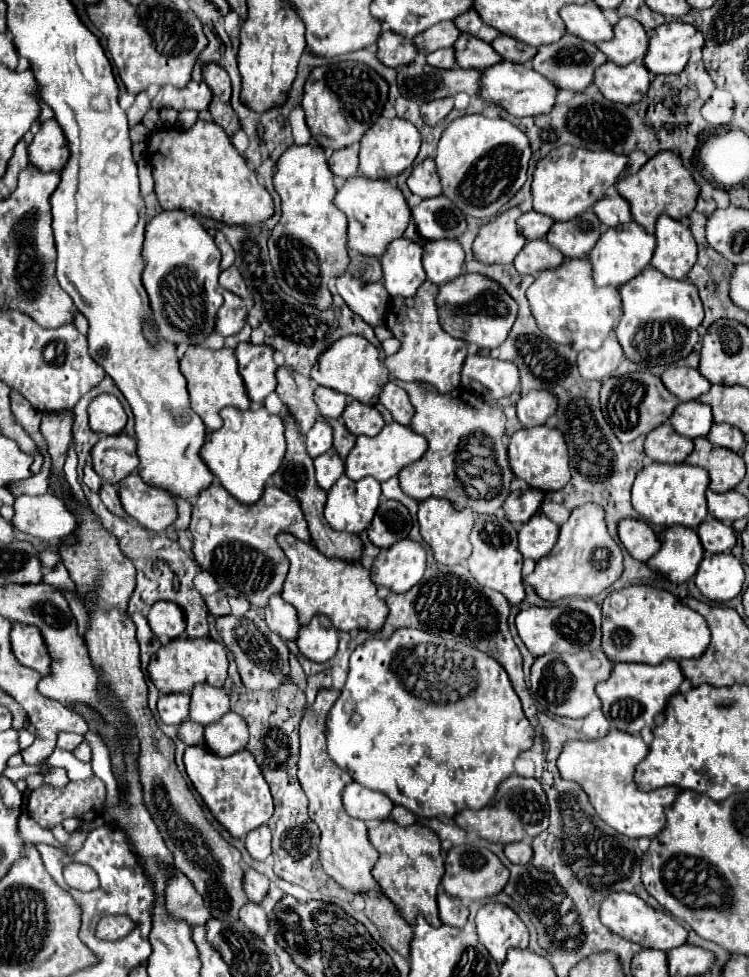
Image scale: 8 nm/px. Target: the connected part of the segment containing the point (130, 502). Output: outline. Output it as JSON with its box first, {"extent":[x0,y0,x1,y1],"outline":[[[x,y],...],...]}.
{"extent":[119,470,177,532],"outline":[[[137,470],[119,482],[119,498],[125,512],[147,530],[161,532],[177,520],[173,496],[161,488],[147,488]]]}

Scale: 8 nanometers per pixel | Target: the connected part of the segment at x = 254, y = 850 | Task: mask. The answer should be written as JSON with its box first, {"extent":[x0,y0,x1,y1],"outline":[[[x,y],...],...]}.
{"extent":[245,824,271,860],"outline":[[[267,824],[249,832],[245,838],[245,848],[253,860],[265,860],[271,854],[271,832]]]}

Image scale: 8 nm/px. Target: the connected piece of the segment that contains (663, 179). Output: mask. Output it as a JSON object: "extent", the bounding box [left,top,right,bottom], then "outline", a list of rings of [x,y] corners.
{"extent":[615,150,699,234],"outline":[[[661,150],[659,154],[649,158],[649,162],[639,172],[621,178],[615,188],[629,202],[633,220],[651,234],[655,232],[655,222],[661,214],[667,214],[673,220],[683,220],[695,208],[699,196],[699,186],[693,180],[691,172],[683,166],[681,156],[671,150]]]}

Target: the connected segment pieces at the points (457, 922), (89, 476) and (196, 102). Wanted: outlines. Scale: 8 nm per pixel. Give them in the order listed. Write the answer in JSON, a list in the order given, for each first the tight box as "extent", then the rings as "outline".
[{"extent":[437,890,469,928],"outline":[[[439,890],[437,894],[437,906],[439,906],[439,918],[443,924],[455,926],[455,928],[463,928],[469,916],[467,906],[463,904],[463,900],[453,898],[449,894],[445,894],[443,890]]]},{"extent":[83,460,101,492],"outline":[[[91,460],[87,462],[87,466],[85,466],[85,476],[83,476],[83,482],[93,490],[93,492],[99,492],[101,490],[101,478],[95,474],[95,470],[91,468]]]},{"extent":[153,82,213,112],"outline":[[[193,82],[185,88],[175,88],[175,86],[163,86],[159,94],[153,98],[153,106],[157,110],[161,108],[173,108],[177,112],[181,110],[207,110],[213,100],[213,94],[205,82]]]}]

